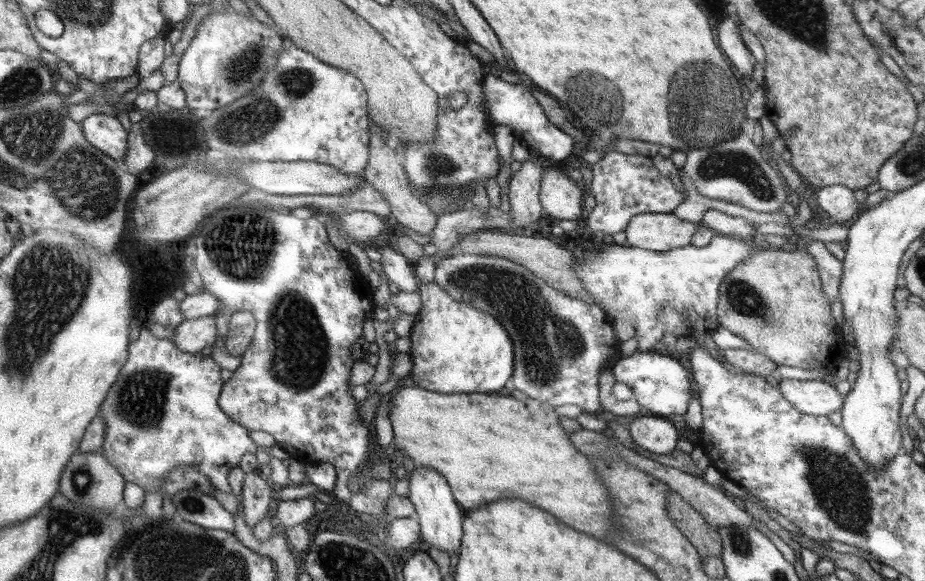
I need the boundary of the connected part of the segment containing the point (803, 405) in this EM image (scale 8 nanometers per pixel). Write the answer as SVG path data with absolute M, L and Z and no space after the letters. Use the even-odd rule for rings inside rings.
M781 378L779 390L804 414L830 416L832 412L840 412L844 406L844 398L834 385L821 380L797 380Z

